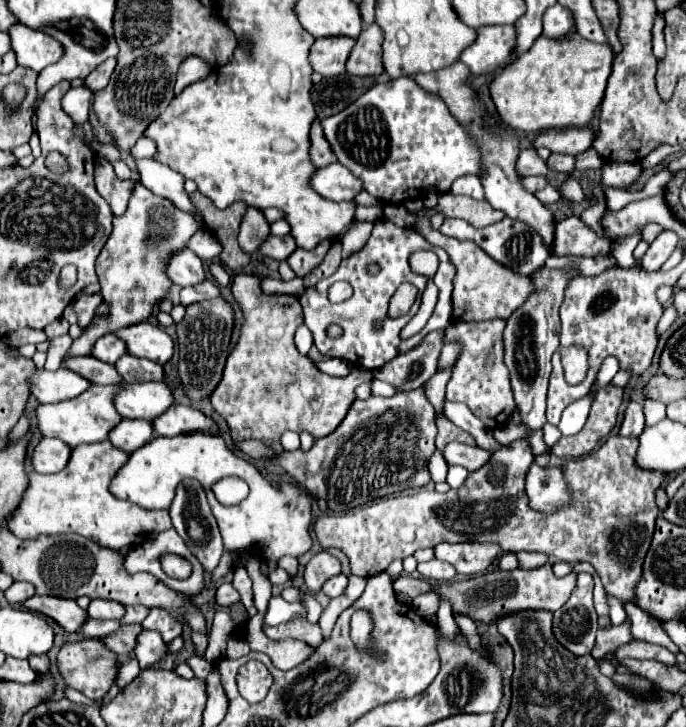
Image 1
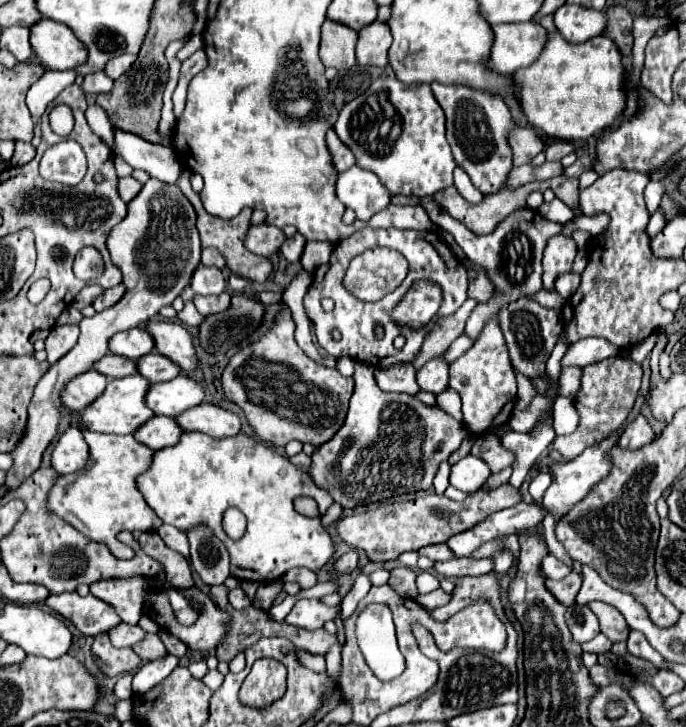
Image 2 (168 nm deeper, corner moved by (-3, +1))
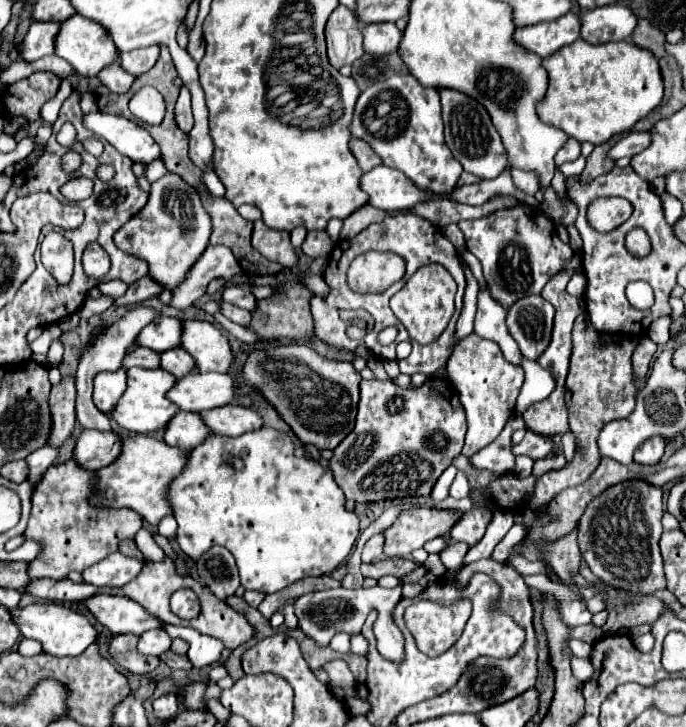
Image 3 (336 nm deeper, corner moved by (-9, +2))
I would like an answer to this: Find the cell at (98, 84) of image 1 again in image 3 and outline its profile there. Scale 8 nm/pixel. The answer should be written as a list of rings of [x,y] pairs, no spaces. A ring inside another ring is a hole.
[[[149,46],[149,48],[141,48],[141,50],[131,50],[131,52],[123,52],[121,58],[119,58],[119,64],[139,76],[143,72],[147,72],[149,68],[153,68],[153,64],[157,62],[159,58],[159,46]]]

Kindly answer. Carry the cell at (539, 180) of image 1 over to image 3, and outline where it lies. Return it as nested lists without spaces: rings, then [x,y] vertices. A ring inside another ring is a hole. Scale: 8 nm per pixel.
[[[631,130],[629,134],[625,134],[611,150],[609,150],[609,156],[613,160],[619,160],[623,156],[635,156],[639,152],[643,152],[647,146],[651,144],[651,132],[635,132]]]

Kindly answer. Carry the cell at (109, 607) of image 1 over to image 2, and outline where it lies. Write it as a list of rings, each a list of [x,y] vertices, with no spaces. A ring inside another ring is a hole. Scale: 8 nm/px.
[[[143,577],[133,579],[109,579],[91,585],[91,595],[107,601],[121,617],[121,621],[135,625],[139,621],[139,611],[143,607],[143,593],[147,593],[149,583]]]

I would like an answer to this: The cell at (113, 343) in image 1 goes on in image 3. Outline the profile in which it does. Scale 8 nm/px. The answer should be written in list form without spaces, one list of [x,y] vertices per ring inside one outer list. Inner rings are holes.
[[[159,316],[157,320],[153,320],[149,326],[141,330],[141,334],[137,336],[137,344],[147,346],[159,354],[177,348],[181,346],[181,322],[183,320],[179,318]]]

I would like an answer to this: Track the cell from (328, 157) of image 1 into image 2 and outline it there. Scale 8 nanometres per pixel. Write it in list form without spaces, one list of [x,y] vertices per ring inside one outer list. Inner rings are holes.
[[[333,129],[327,131],[327,147],[329,147],[331,161],[335,163],[337,171],[345,171],[345,169],[355,165],[355,157],[353,157],[351,149],[341,143],[341,139],[337,137],[337,133]]]

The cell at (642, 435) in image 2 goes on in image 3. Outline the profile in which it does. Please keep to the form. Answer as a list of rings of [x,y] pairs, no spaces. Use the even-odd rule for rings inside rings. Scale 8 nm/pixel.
[[[651,438],[647,442],[643,442],[637,452],[635,452],[635,462],[643,464],[643,466],[651,466],[651,464],[659,464],[665,452],[665,442],[661,438]]]

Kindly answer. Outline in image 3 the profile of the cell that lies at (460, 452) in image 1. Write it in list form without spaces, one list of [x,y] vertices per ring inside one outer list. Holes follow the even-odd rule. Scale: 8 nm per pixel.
[[[529,432],[525,434],[523,442],[513,446],[513,454],[519,456],[519,454],[527,454],[531,456],[533,460],[537,458],[545,458],[547,454],[551,454],[553,450],[553,438],[551,436],[537,436],[535,432]]]

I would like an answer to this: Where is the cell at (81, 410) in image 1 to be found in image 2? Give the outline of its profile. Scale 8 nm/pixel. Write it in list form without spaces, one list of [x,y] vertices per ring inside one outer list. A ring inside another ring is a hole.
[[[139,373],[123,377],[123,379],[111,379],[107,383],[105,391],[101,393],[101,397],[97,397],[91,405],[87,405],[87,409],[71,411],[71,425],[91,429],[95,433],[129,435],[133,431],[137,431],[137,427],[141,427],[147,419],[153,417],[153,411],[149,411],[145,407],[147,389],[149,389],[149,383]]]

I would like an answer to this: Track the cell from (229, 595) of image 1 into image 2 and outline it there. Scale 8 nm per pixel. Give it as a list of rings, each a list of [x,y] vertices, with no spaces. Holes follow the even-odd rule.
[[[241,587],[229,591],[229,603],[231,603],[235,609],[245,609],[245,607],[251,605],[251,601],[247,599],[247,595],[245,595],[245,591],[243,591]]]

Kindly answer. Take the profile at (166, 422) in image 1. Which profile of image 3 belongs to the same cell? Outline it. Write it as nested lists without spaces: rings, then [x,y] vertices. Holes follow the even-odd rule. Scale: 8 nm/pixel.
[[[239,404],[211,408],[201,412],[201,416],[209,430],[219,436],[241,436],[249,430],[257,430],[263,426],[263,420],[255,410]]]

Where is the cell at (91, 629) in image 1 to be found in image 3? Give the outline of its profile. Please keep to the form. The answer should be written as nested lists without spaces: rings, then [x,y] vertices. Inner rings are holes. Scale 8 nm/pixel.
[[[163,628],[161,630],[149,630],[149,632],[141,634],[141,640],[139,640],[139,652],[141,654],[161,656],[169,648],[171,648],[171,638]]]

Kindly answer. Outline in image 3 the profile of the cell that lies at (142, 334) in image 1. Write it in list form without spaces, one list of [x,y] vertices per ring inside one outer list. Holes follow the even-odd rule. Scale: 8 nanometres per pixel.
[[[185,320],[181,346],[195,358],[199,372],[229,372],[233,364],[227,336],[207,320]]]

